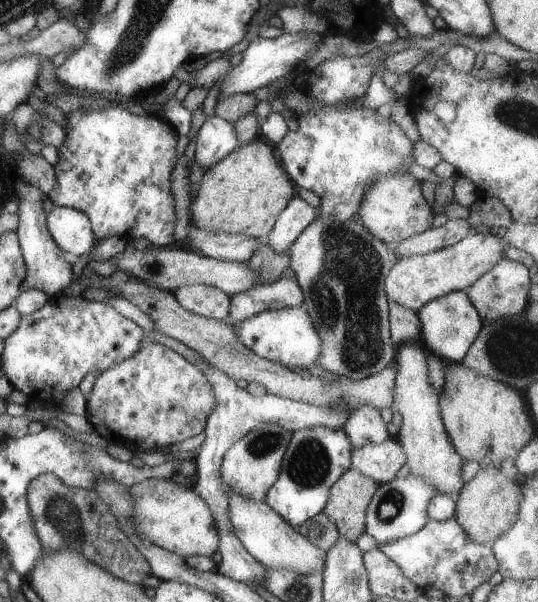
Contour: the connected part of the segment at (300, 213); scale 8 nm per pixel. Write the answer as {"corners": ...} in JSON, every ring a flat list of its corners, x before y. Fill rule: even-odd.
{"corners":[[294,196,280,212,277,223,268,234,267,246,277,254,286,254,293,241,321,213,301,197]]}

